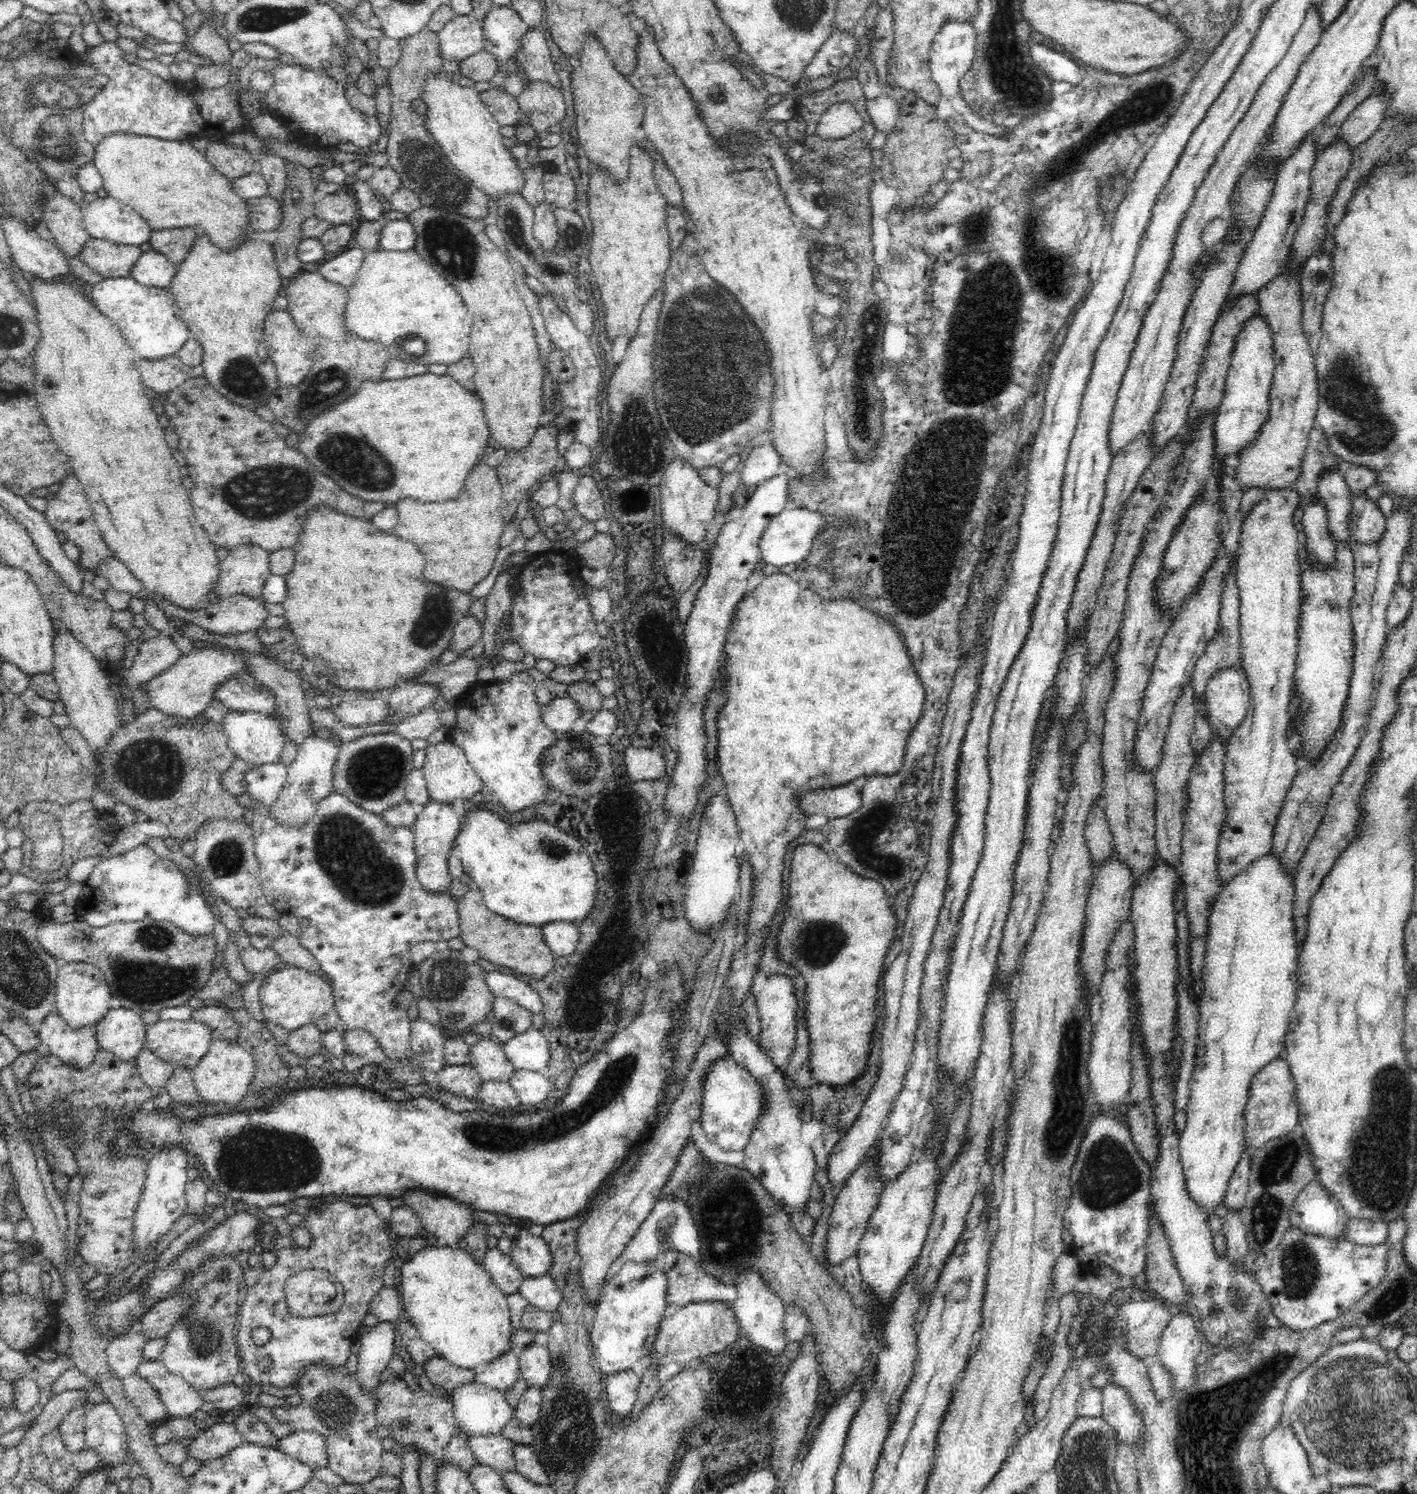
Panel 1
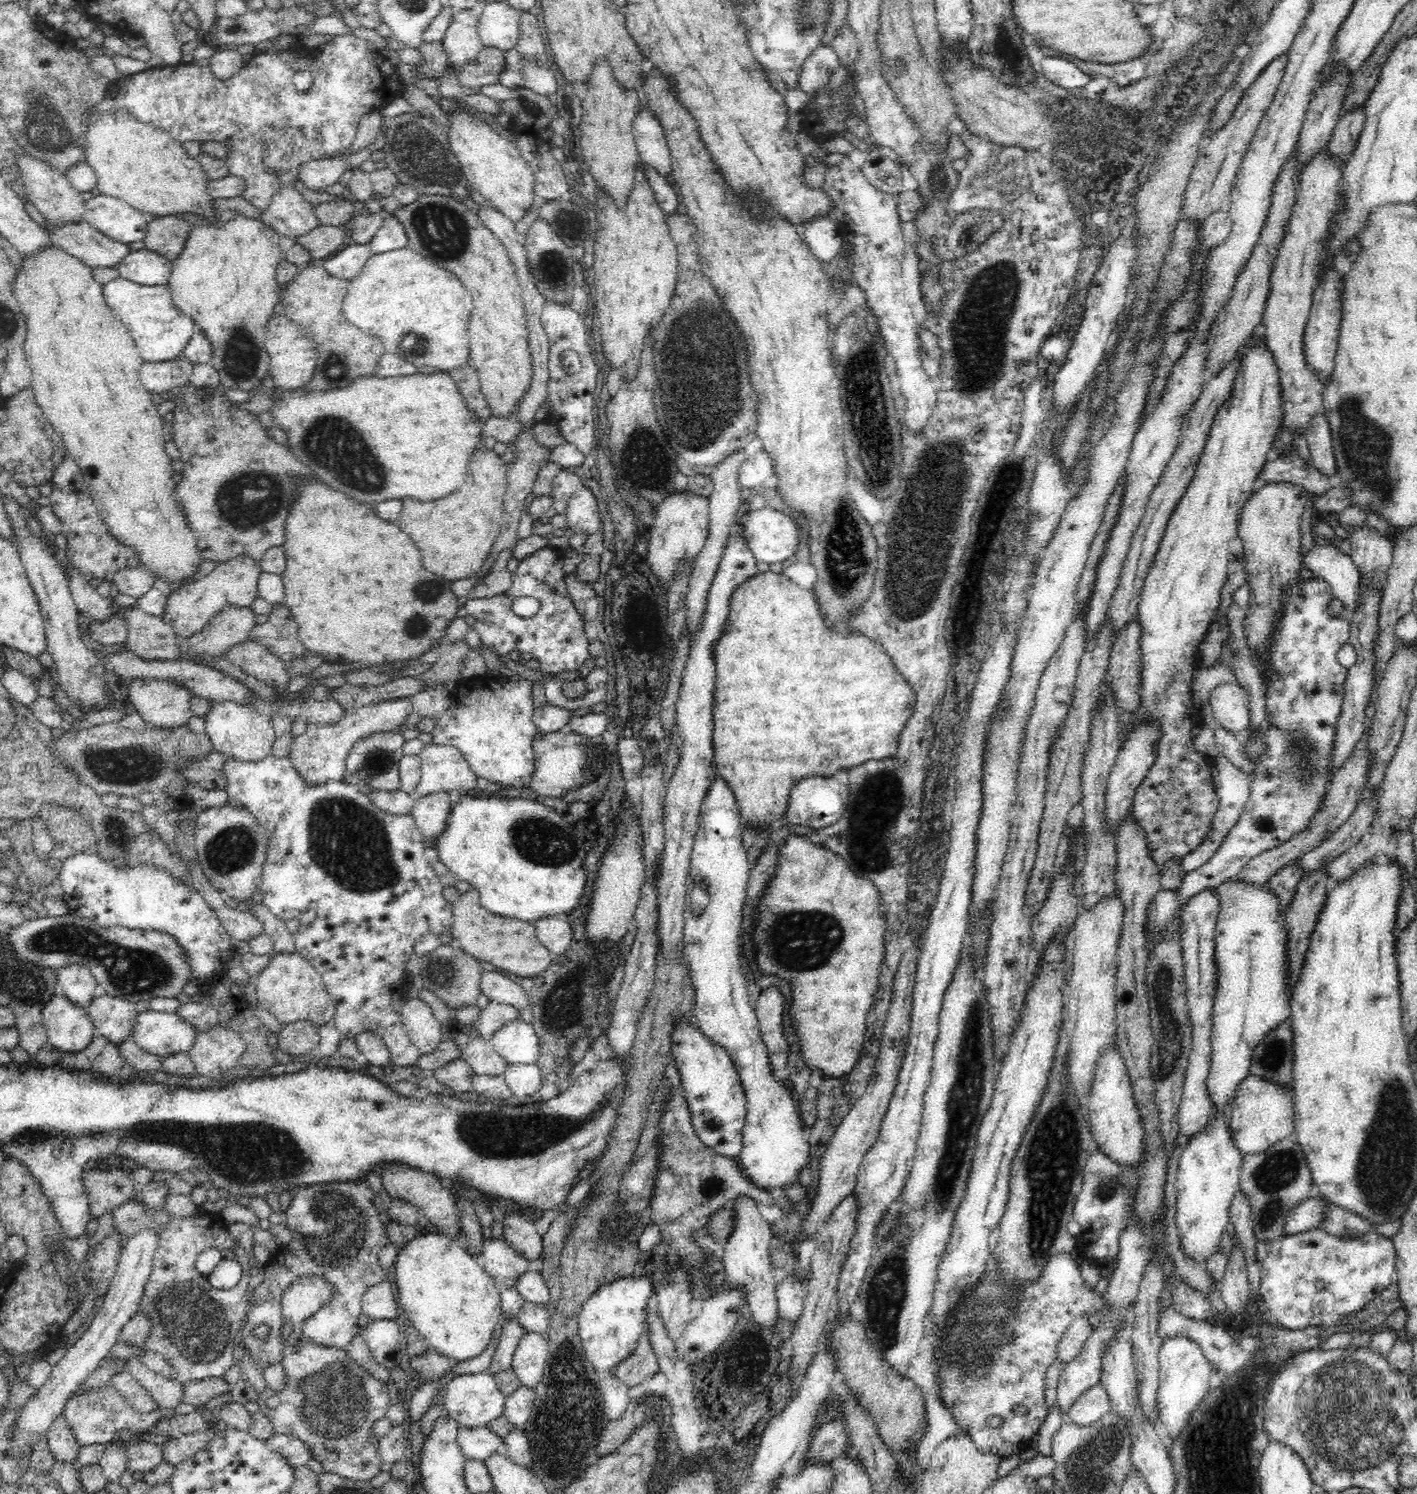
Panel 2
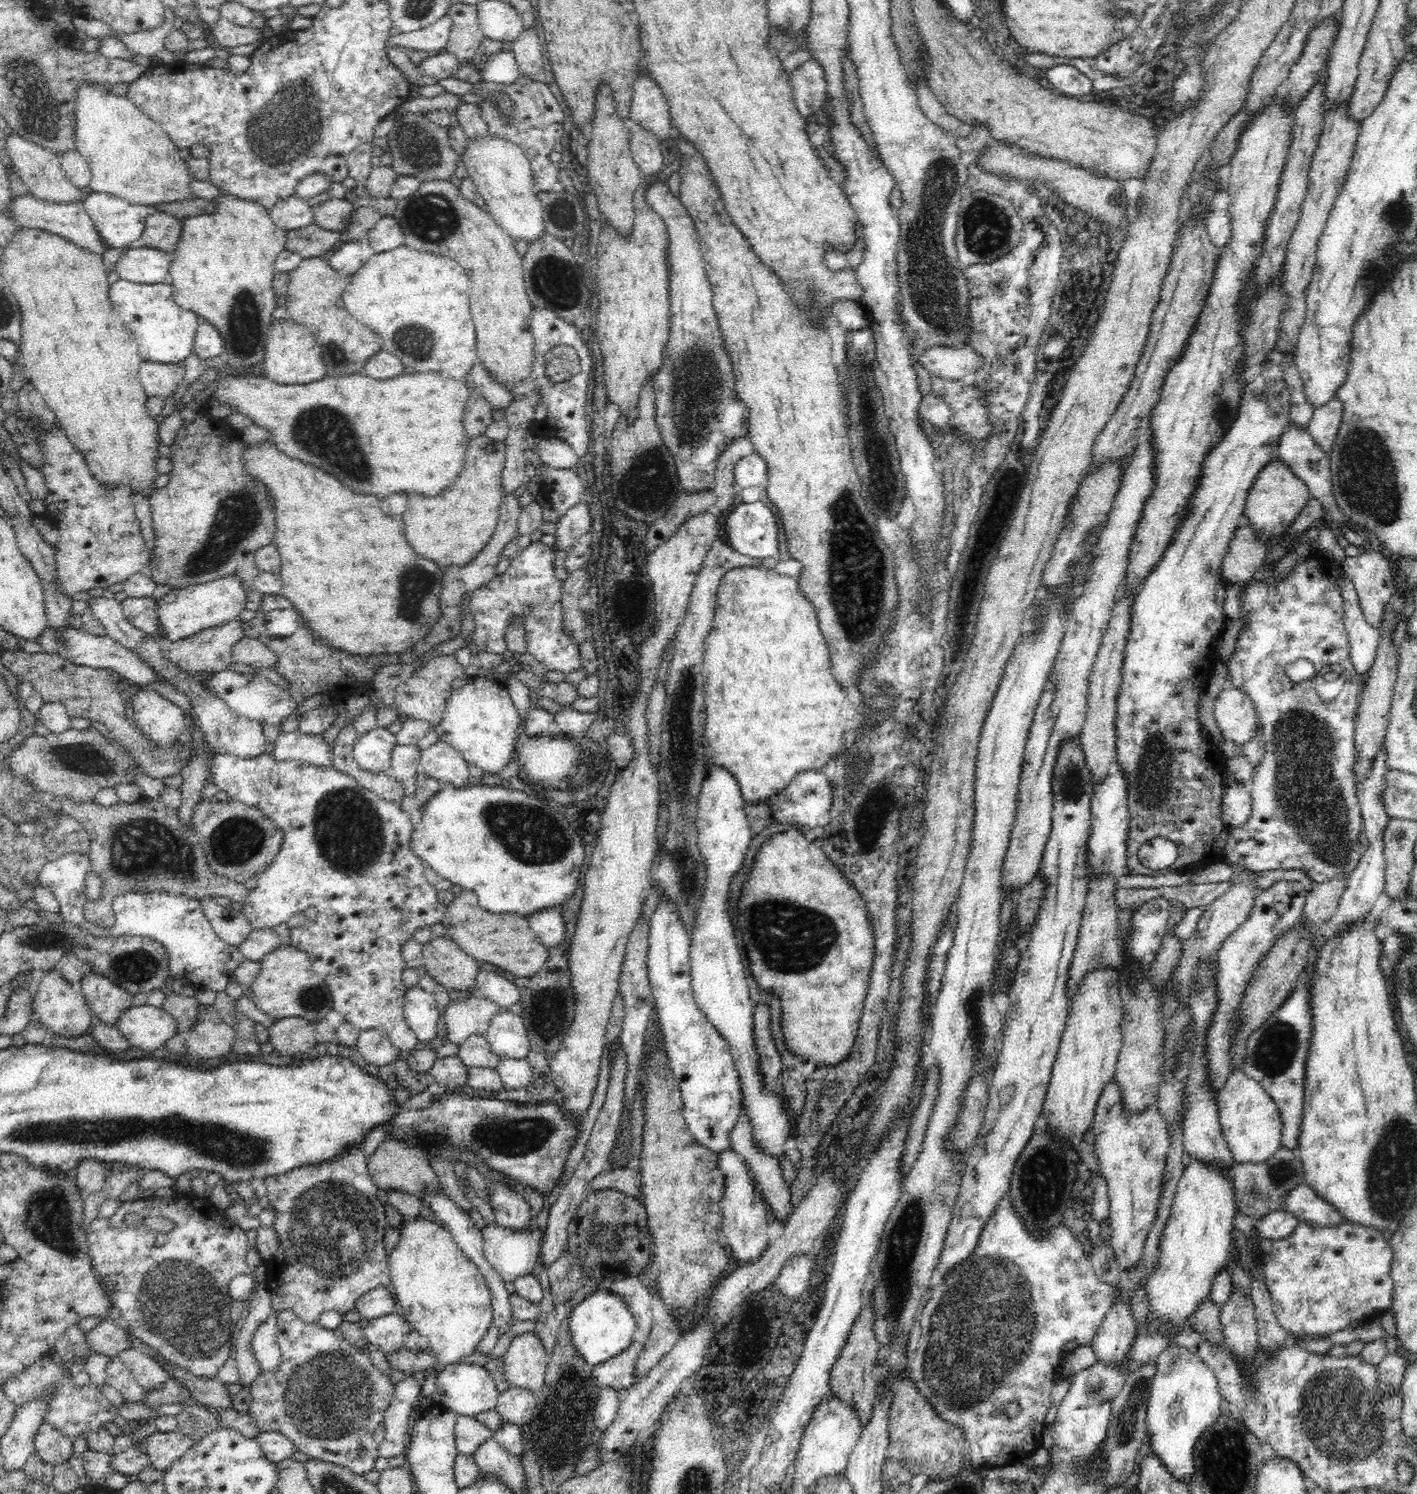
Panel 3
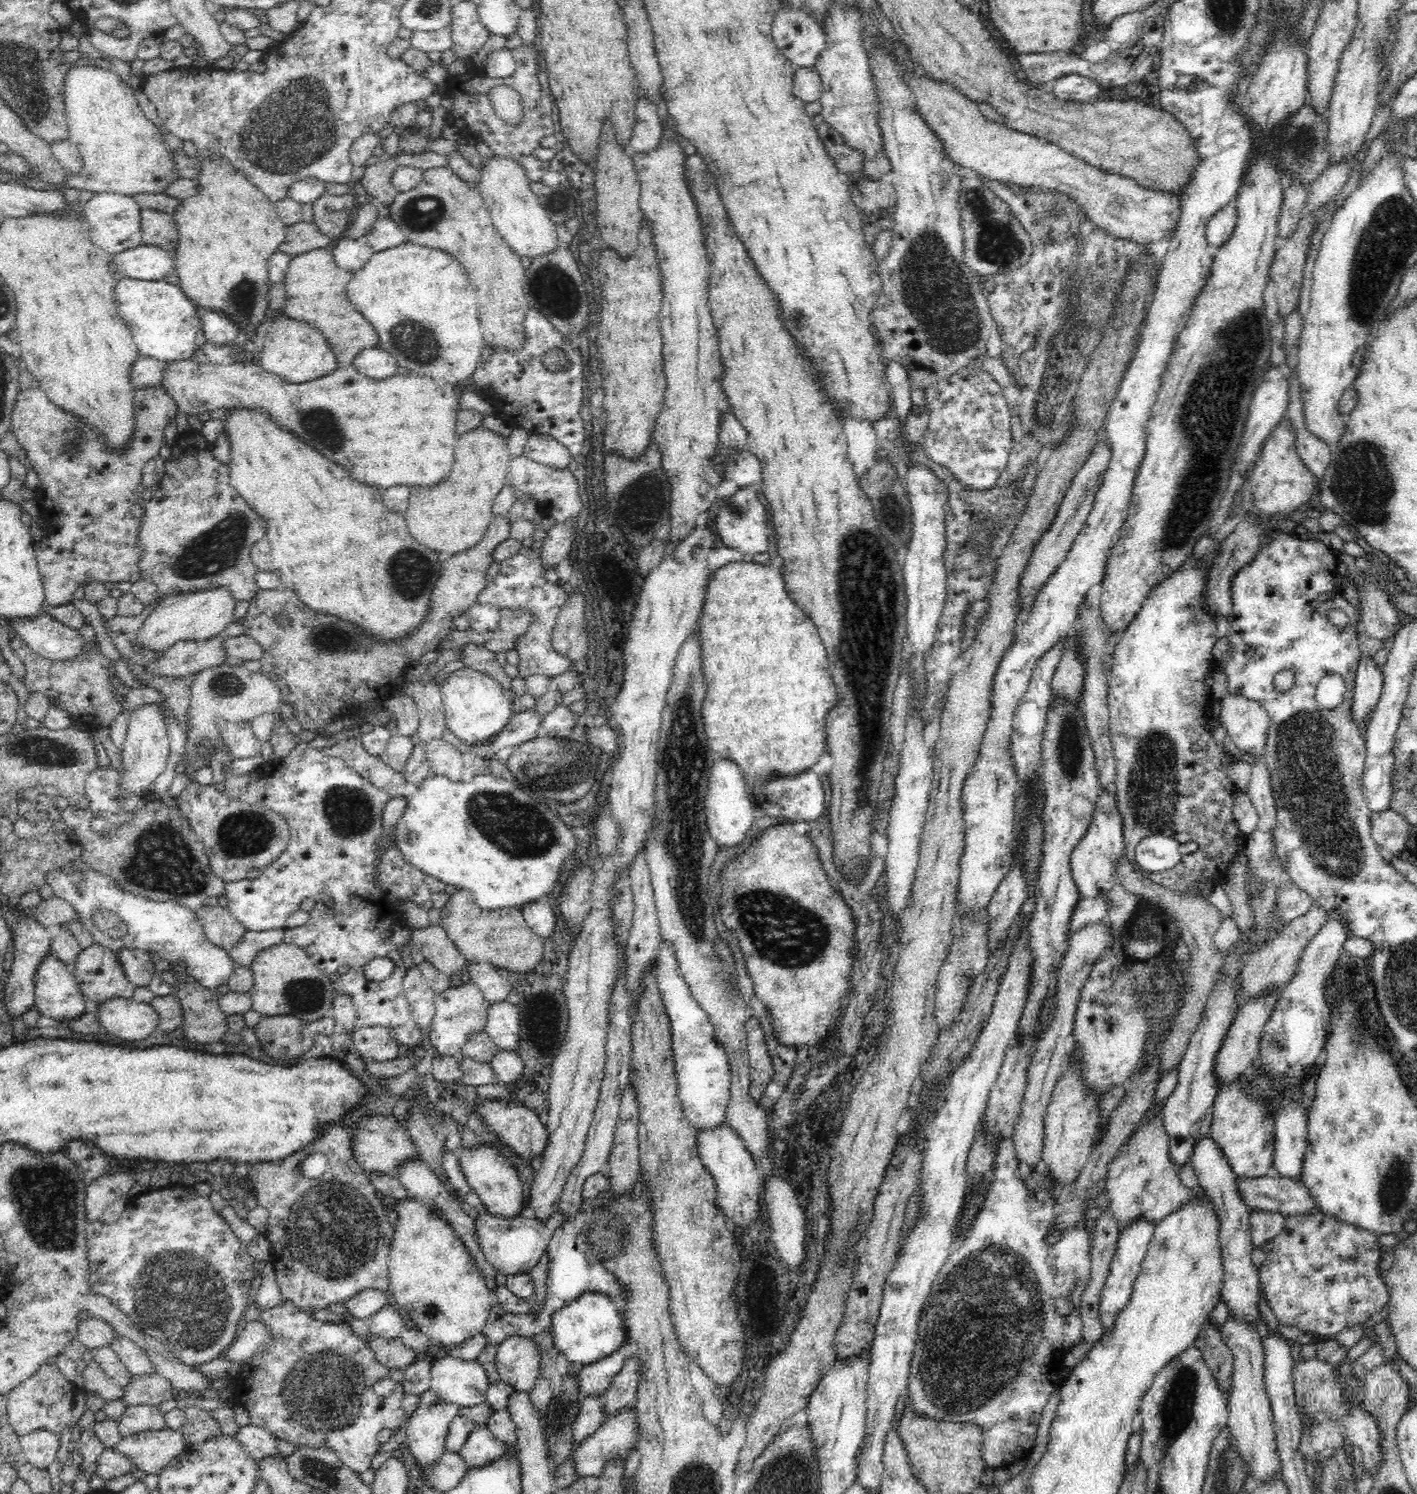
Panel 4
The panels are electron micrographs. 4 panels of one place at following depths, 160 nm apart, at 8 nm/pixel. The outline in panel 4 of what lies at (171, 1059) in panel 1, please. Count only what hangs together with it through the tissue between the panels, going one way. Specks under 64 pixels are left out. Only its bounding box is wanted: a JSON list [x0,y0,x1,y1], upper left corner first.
[96,997,158,1042]

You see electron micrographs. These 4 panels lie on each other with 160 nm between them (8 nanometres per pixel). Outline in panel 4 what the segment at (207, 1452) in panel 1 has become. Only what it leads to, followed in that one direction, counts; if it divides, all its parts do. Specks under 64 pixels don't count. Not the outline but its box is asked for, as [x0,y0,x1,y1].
[113,1428,186,1475]

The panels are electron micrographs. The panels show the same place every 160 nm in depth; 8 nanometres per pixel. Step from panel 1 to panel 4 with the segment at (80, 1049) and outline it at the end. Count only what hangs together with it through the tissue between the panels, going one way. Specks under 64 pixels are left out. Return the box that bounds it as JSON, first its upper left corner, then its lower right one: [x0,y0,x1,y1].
[35,952,86,1024]

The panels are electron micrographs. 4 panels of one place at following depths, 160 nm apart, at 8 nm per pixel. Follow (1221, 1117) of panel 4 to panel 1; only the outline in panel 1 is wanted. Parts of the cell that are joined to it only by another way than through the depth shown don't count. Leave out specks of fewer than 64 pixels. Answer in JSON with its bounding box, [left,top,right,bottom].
[1244,1057,1299,1149]

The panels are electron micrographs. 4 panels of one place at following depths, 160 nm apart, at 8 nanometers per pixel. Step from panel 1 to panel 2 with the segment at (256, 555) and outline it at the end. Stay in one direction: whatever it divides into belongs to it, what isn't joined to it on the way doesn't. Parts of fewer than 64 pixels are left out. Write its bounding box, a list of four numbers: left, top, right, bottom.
[164,556,261,641]

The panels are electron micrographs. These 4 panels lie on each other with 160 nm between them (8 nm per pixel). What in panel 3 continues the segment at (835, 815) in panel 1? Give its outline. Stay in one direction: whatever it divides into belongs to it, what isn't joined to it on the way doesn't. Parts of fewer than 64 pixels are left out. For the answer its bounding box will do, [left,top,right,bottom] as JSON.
[767,770,832,829]

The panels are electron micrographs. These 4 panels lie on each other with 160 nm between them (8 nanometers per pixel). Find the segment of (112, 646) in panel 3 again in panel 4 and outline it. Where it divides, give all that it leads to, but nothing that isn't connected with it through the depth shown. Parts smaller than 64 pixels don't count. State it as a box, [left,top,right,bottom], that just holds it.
[7,612,89,660]

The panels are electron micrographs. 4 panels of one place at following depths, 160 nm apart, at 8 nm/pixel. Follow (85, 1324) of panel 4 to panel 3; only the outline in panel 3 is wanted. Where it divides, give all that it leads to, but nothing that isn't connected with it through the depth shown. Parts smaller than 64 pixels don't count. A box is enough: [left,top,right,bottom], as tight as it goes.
[86,1318,134,1357]

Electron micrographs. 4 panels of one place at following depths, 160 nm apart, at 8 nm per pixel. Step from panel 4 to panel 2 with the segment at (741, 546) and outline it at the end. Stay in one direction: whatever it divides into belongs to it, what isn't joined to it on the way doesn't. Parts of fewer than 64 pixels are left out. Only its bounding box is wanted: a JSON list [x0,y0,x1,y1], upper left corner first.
[741,504,800,565]

